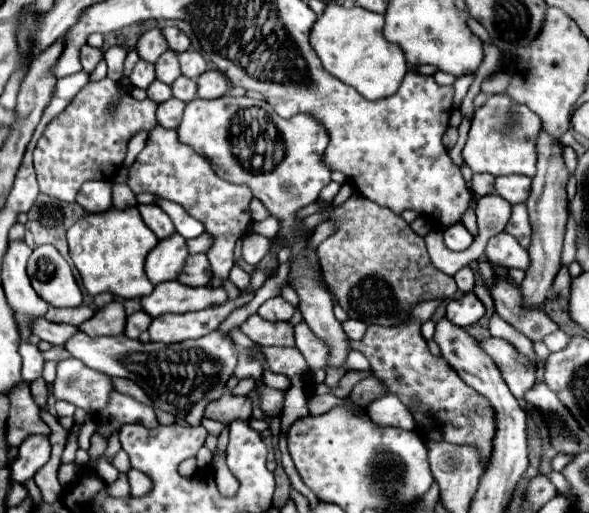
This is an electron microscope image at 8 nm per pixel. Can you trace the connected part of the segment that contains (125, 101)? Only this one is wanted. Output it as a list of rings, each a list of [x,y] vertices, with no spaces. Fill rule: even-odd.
[[[110,78],[88,82],[66,110],[46,126],[34,148],[40,192],[64,202],[74,202],[86,180],[112,180],[122,168],[128,140],[138,130],[152,130],[158,124],[156,106],[150,98],[138,102],[130,94],[124,94],[120,84]],[[110,102],[116,102],[114,112],[108,112]]]

